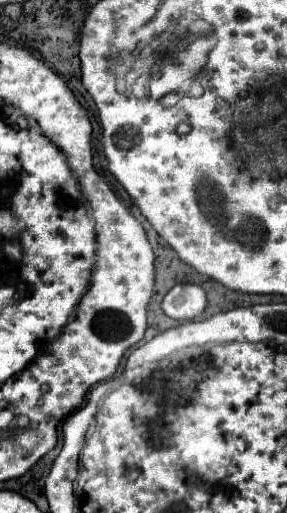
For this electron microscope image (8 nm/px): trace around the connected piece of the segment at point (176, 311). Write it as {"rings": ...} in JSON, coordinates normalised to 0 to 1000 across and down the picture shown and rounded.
{"rings":[[[617,554],[603,558],[561,589],[568,608],[624,628],[672,624],[714,604],[721,581],[714,565],[686,554]]]}

